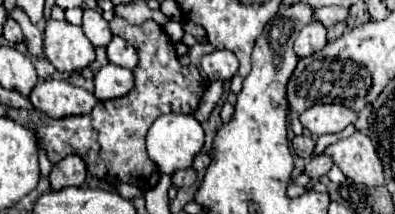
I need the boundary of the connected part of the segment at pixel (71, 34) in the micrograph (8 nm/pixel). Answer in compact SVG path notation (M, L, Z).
M50 18L44 28L44 56L58 72L76 72L94 62L94 46L80 26Z

